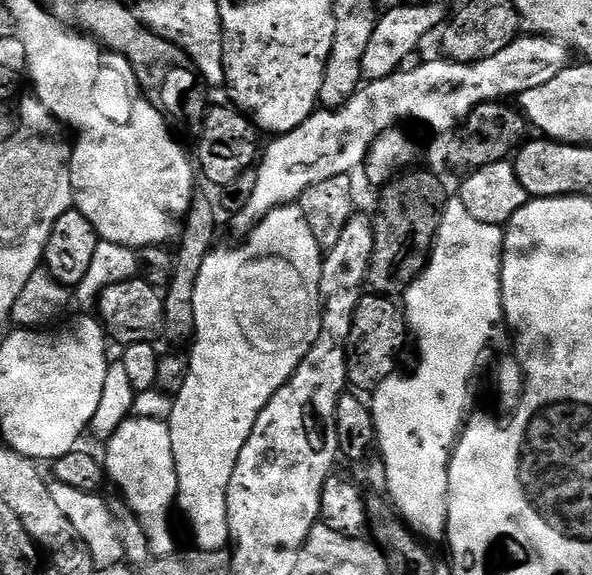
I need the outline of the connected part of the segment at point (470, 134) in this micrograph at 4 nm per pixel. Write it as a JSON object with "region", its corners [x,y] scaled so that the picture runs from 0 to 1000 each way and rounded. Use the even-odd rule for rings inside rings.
{"region":[[[851,174],[823,177],[801,188],[794,203],[755,242],[757,282],[770,296],[796,299],[863,277],[873,256],[887,245],[885,231],[894,226],[892,207],[870,183]]]}

